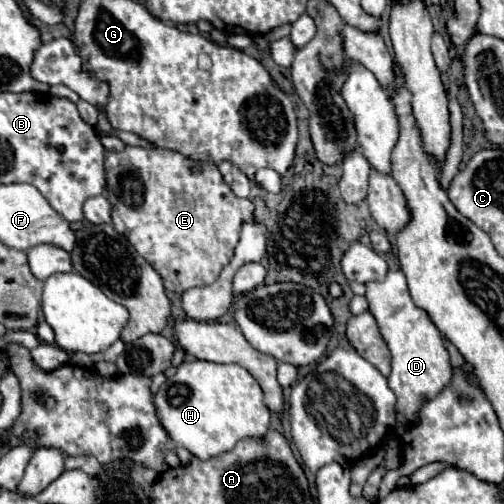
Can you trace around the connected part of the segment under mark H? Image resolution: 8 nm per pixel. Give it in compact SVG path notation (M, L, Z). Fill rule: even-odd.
M183 361L173 377L163 383L155 395L155 407L157 415L161 419L161 425L167 429L173 445L185 447L199 459L217 457L223 451L231 451L239 439L257 439L263 441L265 433L271 427L271 411L263 403L263 389L259 383L247 373L247 369L239 365L219 365L211 361Z

